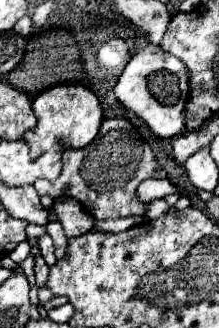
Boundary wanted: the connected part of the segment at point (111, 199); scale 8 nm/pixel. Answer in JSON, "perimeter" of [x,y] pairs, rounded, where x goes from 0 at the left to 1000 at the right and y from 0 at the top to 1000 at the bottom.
{"perimeter":[[[489,360],[470,366],[434,427],[370,457],[288,463],[288,512],[251,549],[169,549],[151,567],[178,598],[342,604],[379,634],[443,671],[553,665],[553,659],[653,659],[662,622],[635,622],[616,579],[662,543],[753,543],[763,530],[717,500],[699,457],[635,415],[589,366]]]}

